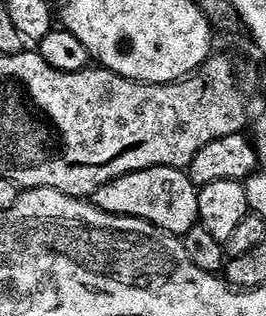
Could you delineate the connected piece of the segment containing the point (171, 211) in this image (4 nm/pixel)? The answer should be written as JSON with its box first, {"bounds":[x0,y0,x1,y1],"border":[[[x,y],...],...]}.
{"bounds":[92,167,198,237],"border":[[[153,167],[152,170],[137,171],[110,182],[92,196],[92,202],[102,211],[142,219],[153,224],[154,227],[161,228],[162,231],[182,237],[197,224],[198,192],[197,184],[185,170],[174,167]]]}

